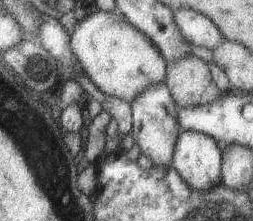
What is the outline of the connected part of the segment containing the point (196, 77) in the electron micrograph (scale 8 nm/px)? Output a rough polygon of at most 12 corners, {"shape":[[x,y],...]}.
{"shape":[[166,61],[164,85],[180,107],[217,100],[210,64]]}

